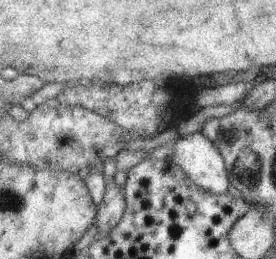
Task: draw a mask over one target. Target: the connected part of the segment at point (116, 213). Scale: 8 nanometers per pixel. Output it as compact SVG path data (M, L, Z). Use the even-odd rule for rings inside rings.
M112 178L105 184L102 202L96 206L97 232L95 232L94 240L97 240L99 236L107 236L109 228L113 228L121 219L124 208L124 189L120 189Z

